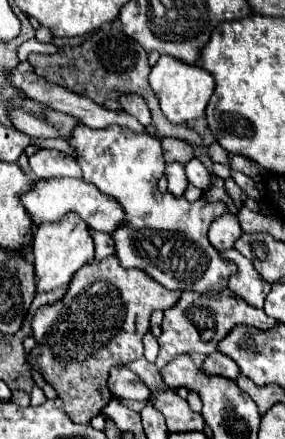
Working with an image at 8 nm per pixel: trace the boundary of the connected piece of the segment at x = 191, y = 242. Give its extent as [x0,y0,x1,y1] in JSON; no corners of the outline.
[68,125,236,293]

